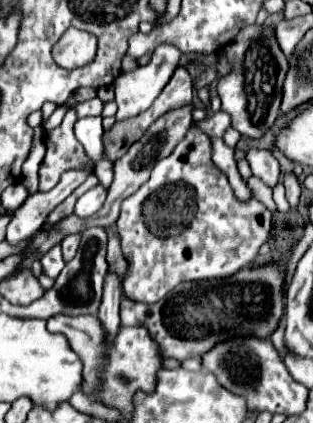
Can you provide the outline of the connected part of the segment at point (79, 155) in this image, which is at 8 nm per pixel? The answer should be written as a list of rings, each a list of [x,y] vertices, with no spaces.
[[[69,109],[63,117],[63,123],[47,133],[47,153],[39,169],[41,191],[53,189],[61,173],[65,173],[69,167],[81,167],[81,163],[91,163],[81,143],[75,139],[73,125],[75,125],[75,109]]]

